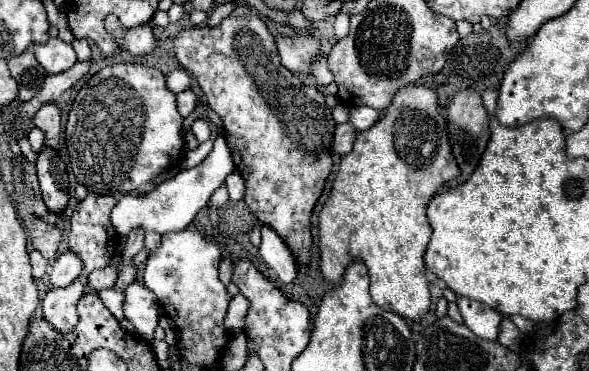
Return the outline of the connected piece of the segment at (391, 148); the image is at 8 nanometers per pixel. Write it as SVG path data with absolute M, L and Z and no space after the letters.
M408 86L392 98L382 120L366 132L360 132L352 152L342 156L330 198L320 212L320 270L332 284L340 284L344 268L360 260L370 272L372 300L386 312L394 312L412 322L420 322L430 310L430 282L424 276L424 250L432 228L426 216L430 198L446 182L454 180L460 168L452 156L446 132L446 120L438 112L436 92L426 86Z

